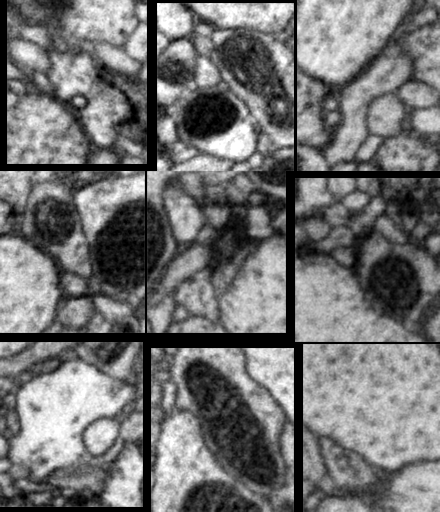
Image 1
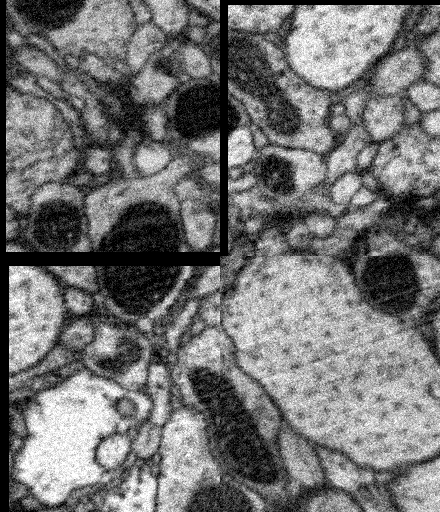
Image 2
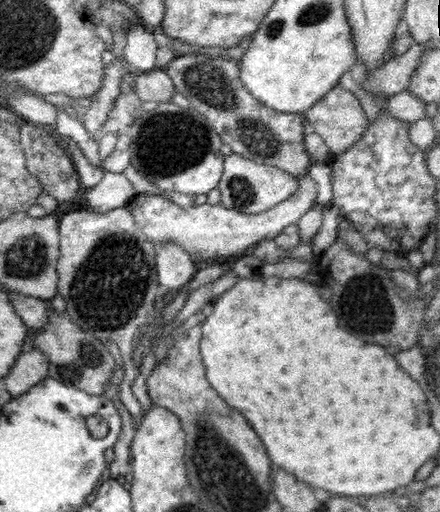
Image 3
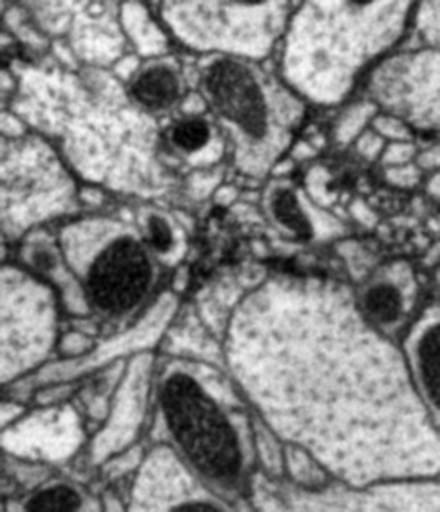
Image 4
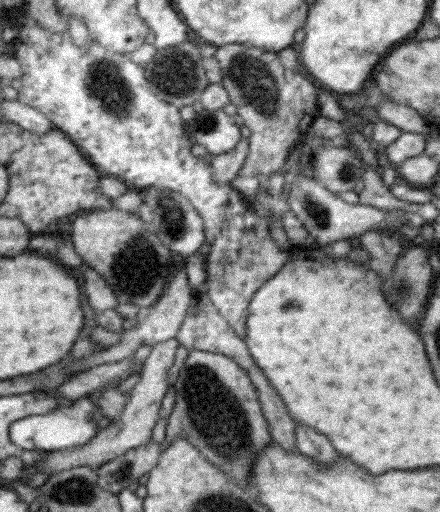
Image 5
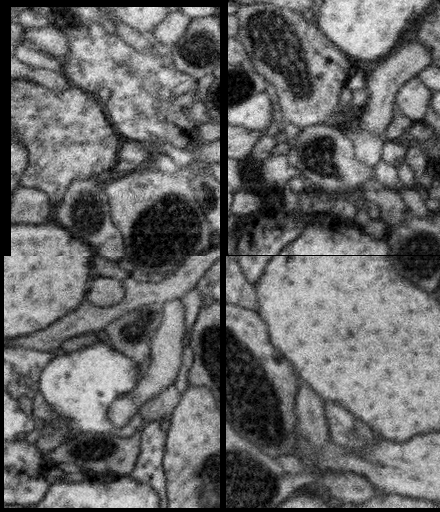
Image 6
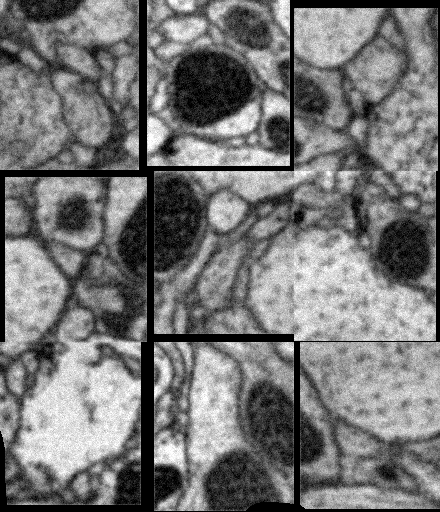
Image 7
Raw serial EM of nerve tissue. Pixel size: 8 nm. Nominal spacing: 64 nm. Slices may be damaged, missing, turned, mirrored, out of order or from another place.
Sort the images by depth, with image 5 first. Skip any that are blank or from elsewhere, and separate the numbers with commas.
5, 4, 6, 1, 2, 3, 7

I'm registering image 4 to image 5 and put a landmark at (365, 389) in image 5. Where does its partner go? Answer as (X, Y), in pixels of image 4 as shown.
(348, 400)

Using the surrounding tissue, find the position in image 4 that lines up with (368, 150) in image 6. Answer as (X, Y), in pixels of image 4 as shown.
(326, 197)

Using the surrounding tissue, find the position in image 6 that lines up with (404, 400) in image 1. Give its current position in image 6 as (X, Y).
(416, 376)

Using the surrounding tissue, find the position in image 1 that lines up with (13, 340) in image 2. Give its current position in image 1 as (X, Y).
(2, 321)

